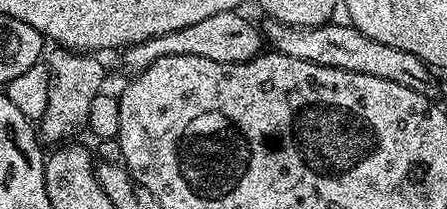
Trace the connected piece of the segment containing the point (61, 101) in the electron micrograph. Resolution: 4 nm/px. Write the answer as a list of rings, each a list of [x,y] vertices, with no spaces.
[[[55,46],[50,49],[45,60],[51,71],[48,80],[48,105],[42,119],[38,121],[37,132],[51,146],[70,141],[74,137],[71,135],[79,127],[82,129],[86,125],[89,106],[93,106],[93,98],[101,95],[102,88],[99,87],[103,84],[103,68],[95,60],[98,59],[73,52],[70,48]]]

